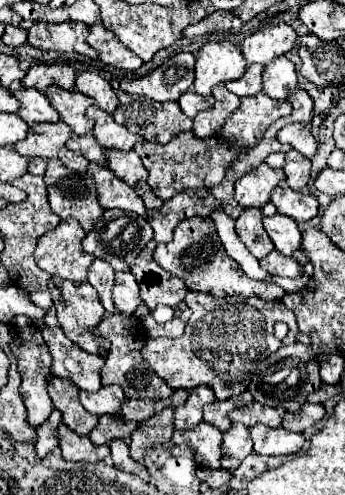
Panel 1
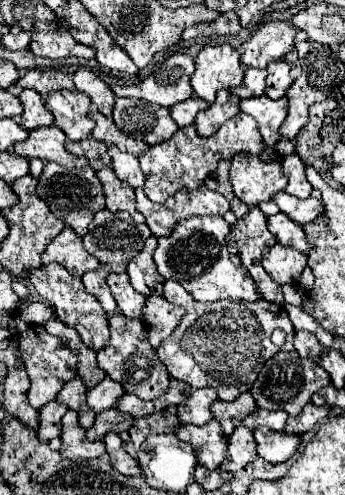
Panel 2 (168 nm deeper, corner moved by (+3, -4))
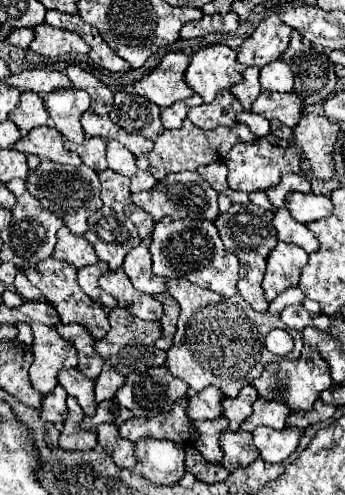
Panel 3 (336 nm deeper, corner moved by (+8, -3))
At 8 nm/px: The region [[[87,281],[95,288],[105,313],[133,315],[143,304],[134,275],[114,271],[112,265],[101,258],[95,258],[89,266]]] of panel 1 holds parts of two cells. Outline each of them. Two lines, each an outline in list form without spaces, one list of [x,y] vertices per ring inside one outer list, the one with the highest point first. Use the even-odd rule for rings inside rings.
[[[95,258],[87,270],[87,281],[95,288],[105,313],[117,313],[113,300],[115,271],[112,265],[101,258]]]
[[[115,271],[113,300],[119,313],[133,315],[134,311],[143,304],[135,277],[130,272]]]

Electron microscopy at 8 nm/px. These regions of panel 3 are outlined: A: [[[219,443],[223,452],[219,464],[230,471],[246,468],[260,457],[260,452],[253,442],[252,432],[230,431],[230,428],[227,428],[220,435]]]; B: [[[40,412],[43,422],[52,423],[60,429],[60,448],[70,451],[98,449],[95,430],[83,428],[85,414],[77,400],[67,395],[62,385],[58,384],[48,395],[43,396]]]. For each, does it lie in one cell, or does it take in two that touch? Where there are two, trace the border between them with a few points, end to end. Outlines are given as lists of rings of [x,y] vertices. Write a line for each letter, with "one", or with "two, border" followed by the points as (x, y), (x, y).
A: one
B: two, border (69, 396), (66, 399), (67, 415), (60, 428)

